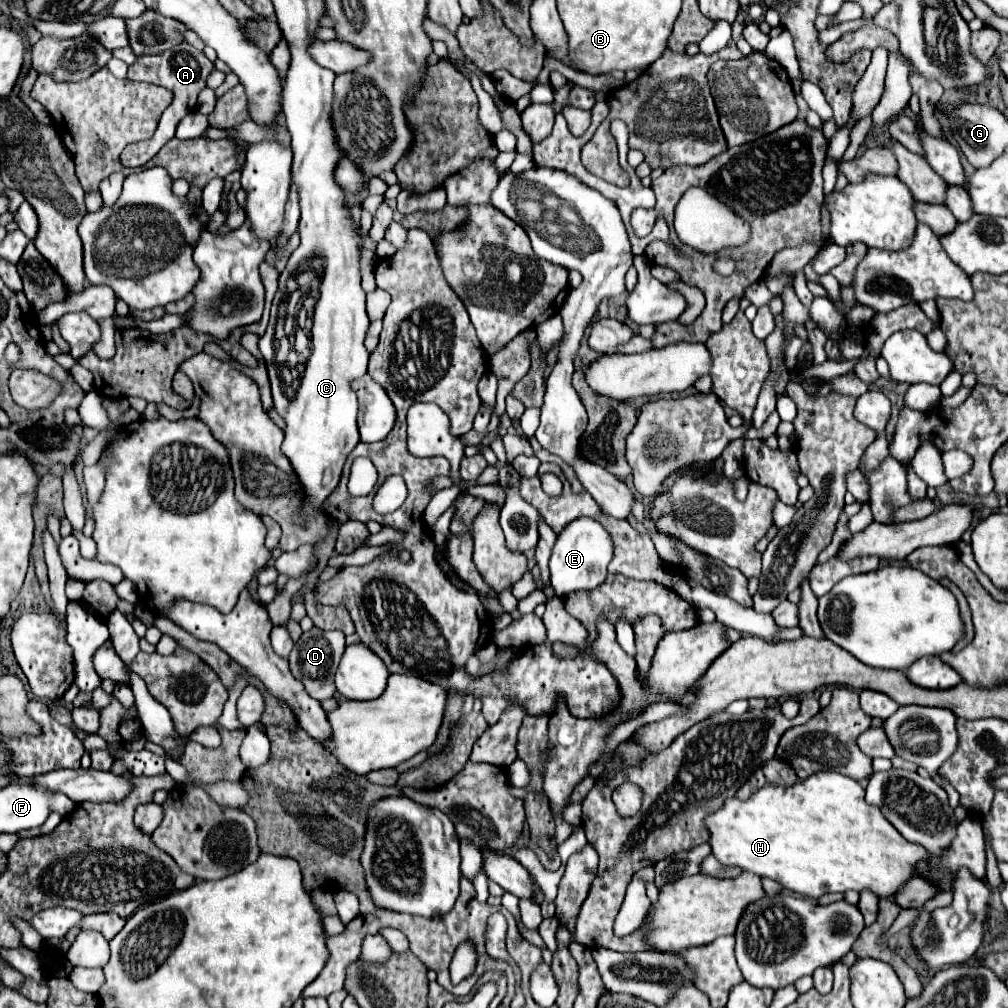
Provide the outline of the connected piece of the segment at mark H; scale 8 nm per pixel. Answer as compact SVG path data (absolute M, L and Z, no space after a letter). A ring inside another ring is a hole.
M816 772L792 786L764 784L750 798L728 798L718 812L704 818L710 834L708 844L722 866L736 866L742 872L766 876L786 890L808 898L820 898L826 892L848 892L870 888L878 898L890 898L904 880L914 874L914 864L928 858L928 852L908 842L880 812L864 802L864 788L850 776L838 772Z

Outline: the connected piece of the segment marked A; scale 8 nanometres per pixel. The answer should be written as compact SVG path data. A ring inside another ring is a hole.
M182 42L178 46L172 46L170 50L162 52L162 54L156 54L156 56L138 56L136 64L132 64L128 68L128 80L134 80L134 82L148 82L148 84L156 84L156 86L164 86L168 88L174 98L172 98L172 104L164 110L160 122L158 122L158 128L154 132L154 136L146 142L134 142L130 146L124 148L124 154L120 156L122 164L124 166L144 166L150 158L154 158L158 154L158 150L172 138L178 122L190 112L196 108L198 104L198 94L206 88L206 78L208 74L214 70L214 64L204 56L204 52L196 50L194 46Z

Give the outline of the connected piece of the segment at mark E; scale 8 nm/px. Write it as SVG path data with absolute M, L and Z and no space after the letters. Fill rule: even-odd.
M592 518L574 520L558 534L552 558L550 558L550 580L556 596L564 598L570 592L594 590L598 588L608 574L608 562L612 560L612 540L608 532L596 524Z

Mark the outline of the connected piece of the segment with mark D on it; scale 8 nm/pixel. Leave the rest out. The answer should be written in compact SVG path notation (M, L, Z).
M314 626L310 632L304 632L300 636L300 640L294 644L294 650L288 656L290 672L294 674L296 680L300 680L304 684L304 690L312 698L316 698L316 700L332 698L336 692L334 674L336 674L342 652L344 652L344 634L340 630L320 630Z

